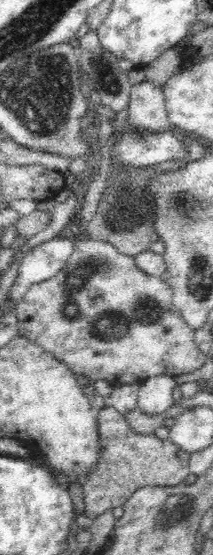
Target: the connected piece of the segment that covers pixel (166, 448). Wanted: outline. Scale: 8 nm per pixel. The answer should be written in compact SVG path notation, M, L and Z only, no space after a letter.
M110 404L98 412L98 431L101 439L101 463L94 467L94 474L83 485L84 514L94 520L108 509L124 506L138 489L148 486L174 486L184 484L189 471L190 454L178 448L168 437L159 439L154 434L134 432L126 416Z

